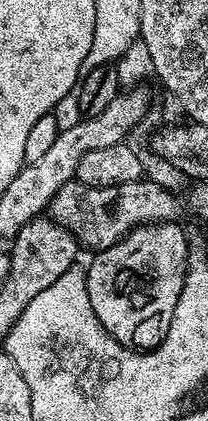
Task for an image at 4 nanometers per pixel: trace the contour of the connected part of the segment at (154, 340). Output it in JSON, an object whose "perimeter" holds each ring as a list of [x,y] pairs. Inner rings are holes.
{"perimeter":[[[173,222],[137,227],[116,245],[97,252],[90,267],[85,268],[88,301],[92,301],[92,310],[96,312],[100,325],[104,325],[106,332],[120,345],[136,351],[153,351],[168,333],[168,325],[172,321],[172,313],[176,313],[176,301],[184,285],[190,248],[190,241],[178,226]]]}

